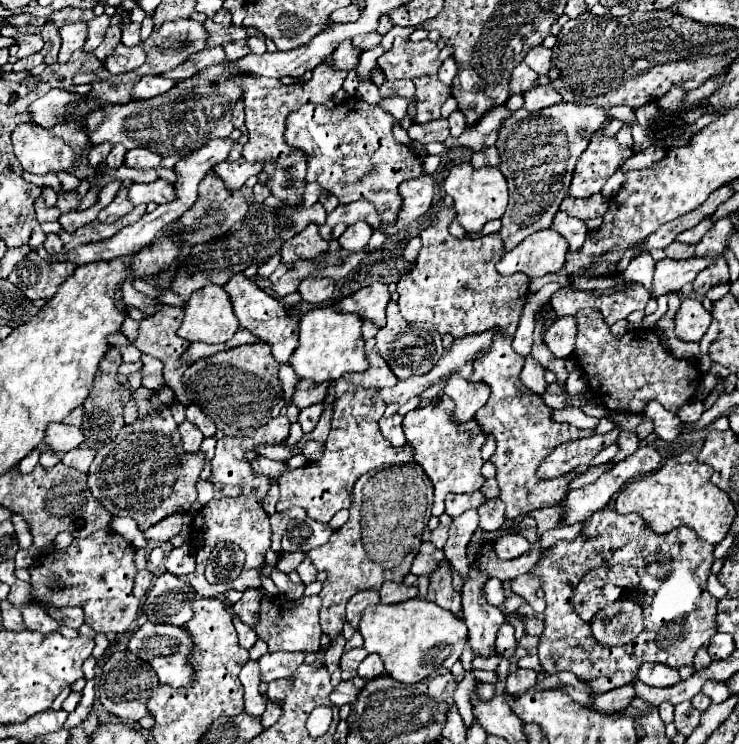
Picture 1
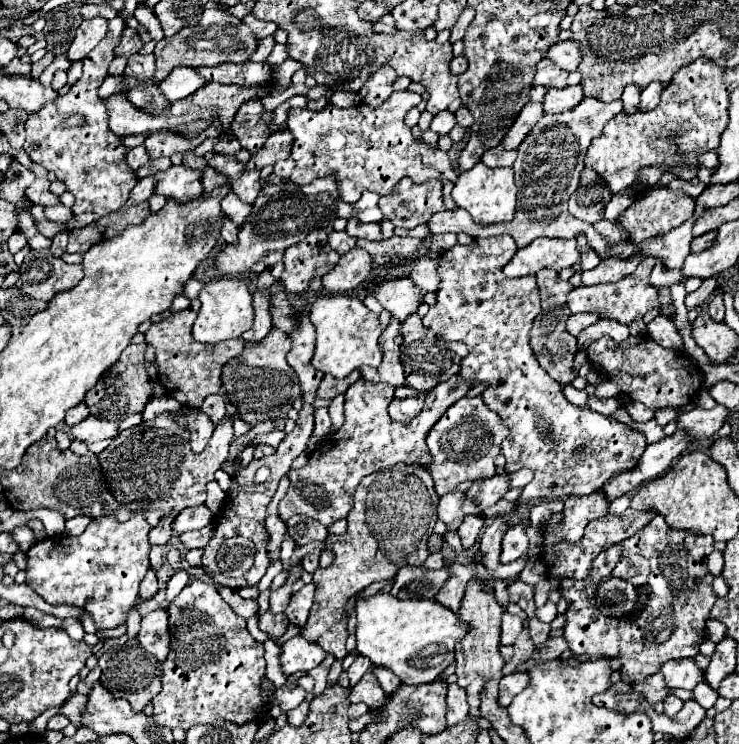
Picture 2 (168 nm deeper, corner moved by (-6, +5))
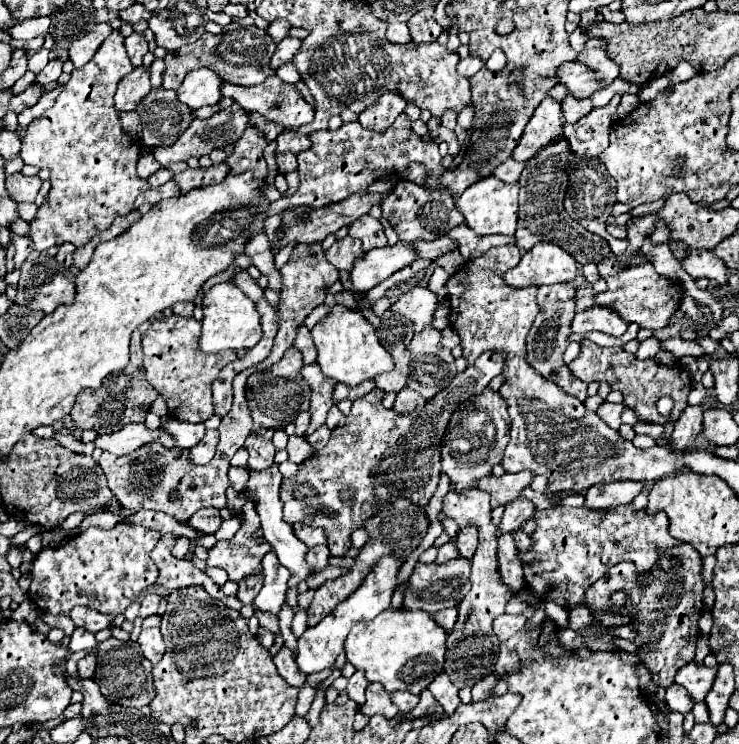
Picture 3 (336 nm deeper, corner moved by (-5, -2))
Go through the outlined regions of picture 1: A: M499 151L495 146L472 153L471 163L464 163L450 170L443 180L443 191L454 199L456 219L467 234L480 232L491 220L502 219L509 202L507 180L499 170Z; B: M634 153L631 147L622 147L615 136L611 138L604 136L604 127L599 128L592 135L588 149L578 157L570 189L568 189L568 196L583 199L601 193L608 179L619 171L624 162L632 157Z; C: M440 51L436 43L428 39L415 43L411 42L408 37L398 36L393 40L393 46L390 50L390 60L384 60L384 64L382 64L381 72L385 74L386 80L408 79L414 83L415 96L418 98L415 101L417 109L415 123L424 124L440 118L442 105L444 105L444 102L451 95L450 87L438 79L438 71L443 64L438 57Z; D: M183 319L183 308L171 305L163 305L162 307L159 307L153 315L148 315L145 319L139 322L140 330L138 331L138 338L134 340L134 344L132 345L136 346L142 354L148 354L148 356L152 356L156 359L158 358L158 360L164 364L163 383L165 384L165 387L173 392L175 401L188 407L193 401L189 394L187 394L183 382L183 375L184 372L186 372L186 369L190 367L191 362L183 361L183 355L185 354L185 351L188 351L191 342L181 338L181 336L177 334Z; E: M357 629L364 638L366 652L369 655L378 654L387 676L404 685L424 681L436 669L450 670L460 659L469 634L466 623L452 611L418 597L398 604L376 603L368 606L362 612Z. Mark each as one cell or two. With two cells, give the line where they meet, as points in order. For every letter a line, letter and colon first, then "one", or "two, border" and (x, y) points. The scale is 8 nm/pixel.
A: two, border (471, 163), (476, 168), (484, 165), (496, 165), (498, 167)
B: one
C: one
D: one
E: one

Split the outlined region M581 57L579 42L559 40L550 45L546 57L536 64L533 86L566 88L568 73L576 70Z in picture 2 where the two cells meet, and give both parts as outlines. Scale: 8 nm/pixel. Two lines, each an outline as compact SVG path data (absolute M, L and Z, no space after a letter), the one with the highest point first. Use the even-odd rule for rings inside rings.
M559 40L550 45L545 59L554 62L563 71L574 71L580 64L581 49L579 42L573 40Z
M544 58L536 64L533 86L566 88L569 84L568 73L554 65L554 62Z

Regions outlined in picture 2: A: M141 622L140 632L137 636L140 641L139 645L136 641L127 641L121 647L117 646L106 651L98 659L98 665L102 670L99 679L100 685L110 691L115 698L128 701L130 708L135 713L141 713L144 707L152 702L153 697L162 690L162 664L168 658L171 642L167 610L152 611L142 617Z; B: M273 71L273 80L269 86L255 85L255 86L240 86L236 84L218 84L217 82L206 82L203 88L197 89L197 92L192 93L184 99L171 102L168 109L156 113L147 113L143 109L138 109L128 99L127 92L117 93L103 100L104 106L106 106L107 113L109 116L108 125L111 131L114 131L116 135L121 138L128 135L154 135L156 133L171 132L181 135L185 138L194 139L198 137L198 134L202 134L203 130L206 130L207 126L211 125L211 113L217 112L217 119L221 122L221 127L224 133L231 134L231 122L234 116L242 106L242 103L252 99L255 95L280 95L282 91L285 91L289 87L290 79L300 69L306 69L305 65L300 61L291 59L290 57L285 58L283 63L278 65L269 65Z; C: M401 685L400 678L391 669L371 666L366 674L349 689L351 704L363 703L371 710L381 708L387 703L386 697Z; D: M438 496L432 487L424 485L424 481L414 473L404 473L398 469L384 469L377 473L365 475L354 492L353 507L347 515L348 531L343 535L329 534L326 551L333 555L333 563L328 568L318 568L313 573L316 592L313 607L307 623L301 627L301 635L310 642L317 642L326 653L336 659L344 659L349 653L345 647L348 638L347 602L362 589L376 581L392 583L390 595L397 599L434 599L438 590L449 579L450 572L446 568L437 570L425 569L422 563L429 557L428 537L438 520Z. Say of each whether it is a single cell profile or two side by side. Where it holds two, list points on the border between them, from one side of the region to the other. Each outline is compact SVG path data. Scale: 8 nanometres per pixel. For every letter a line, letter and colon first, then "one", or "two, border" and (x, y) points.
A: two, border (139, 645), (151, 654), (162, 662)
B: one
C: two, border (370, 672), (377, 683), (387, 695)
D: two, border (421, 566), (402, 566), (395, 573), (391, 582)

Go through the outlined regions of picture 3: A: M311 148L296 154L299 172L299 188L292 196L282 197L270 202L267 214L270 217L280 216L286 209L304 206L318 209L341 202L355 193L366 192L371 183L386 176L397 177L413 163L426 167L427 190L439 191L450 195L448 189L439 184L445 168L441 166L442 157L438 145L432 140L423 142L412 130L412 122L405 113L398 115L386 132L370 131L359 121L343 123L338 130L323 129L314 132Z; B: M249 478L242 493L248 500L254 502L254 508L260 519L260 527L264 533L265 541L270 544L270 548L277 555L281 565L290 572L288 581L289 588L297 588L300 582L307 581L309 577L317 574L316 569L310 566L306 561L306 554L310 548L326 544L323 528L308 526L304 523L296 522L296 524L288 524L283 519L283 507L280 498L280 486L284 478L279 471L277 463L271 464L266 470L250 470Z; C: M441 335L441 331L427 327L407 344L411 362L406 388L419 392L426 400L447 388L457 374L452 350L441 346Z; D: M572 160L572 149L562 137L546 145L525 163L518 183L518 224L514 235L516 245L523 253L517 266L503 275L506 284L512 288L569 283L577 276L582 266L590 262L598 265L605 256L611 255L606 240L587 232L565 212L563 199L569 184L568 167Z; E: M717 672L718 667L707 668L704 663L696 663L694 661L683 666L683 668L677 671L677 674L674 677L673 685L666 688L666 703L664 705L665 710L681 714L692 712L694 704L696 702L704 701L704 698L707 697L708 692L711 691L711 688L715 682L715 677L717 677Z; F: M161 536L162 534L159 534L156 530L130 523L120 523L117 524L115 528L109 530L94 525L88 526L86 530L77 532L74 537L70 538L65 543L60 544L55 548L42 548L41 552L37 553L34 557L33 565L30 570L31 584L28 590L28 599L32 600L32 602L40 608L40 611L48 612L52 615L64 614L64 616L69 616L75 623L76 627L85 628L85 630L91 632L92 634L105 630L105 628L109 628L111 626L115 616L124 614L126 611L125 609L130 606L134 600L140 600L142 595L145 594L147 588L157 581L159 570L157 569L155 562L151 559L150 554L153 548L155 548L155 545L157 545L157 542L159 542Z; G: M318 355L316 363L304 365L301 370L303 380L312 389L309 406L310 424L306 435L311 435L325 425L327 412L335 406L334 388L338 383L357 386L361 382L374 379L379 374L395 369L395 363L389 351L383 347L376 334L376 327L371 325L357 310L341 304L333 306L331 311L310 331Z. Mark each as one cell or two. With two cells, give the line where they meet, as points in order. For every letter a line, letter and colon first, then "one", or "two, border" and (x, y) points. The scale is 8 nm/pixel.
A: one
B: two, border (293, 525), (293, 532), (309, 549)
C: one
D: two, border (523, 252), (539, 241), (549, 241), (562, 247), (574, 259), (579, 268)
E: two, border (674, 683), (682, 686), (695, 702)
F: two, border (69, 615), (80, 604), (114, 616)
G: two, border (316, 363), (325, 375), (334, 378), (338, 382)

